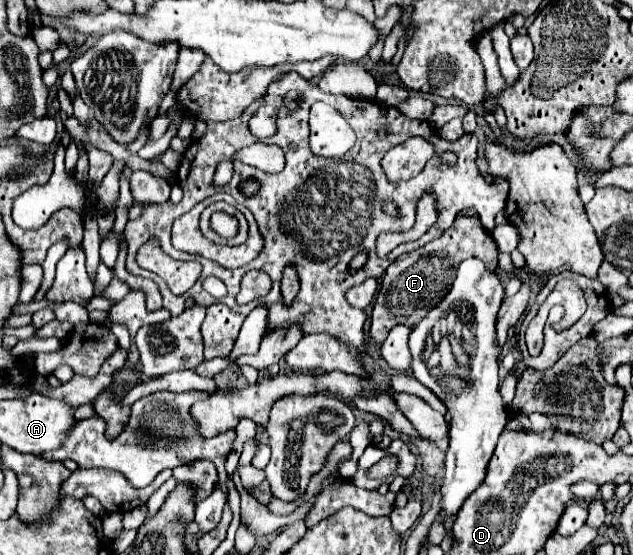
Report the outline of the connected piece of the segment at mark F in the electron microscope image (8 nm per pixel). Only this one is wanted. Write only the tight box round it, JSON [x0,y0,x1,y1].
[371,216,497,346]

